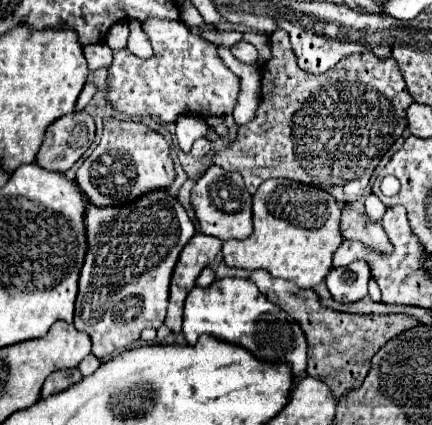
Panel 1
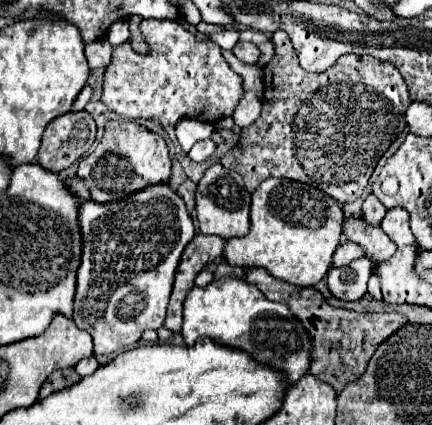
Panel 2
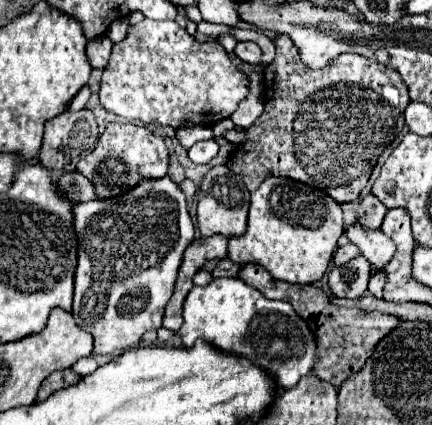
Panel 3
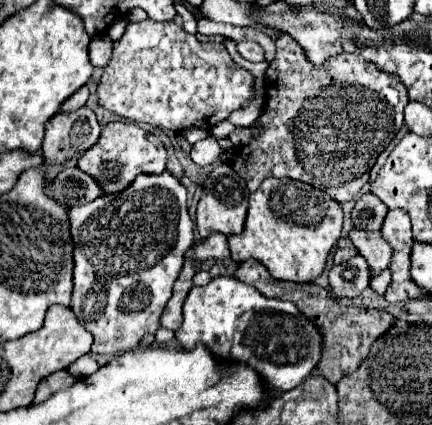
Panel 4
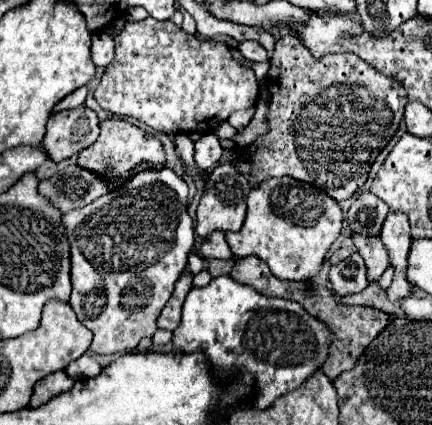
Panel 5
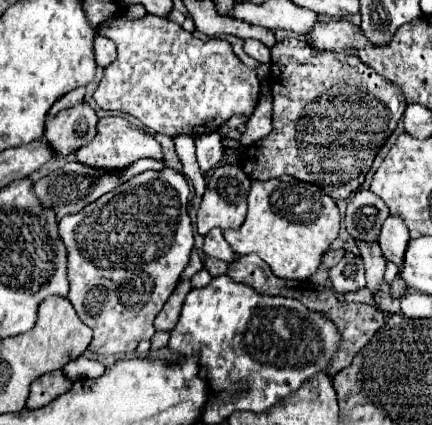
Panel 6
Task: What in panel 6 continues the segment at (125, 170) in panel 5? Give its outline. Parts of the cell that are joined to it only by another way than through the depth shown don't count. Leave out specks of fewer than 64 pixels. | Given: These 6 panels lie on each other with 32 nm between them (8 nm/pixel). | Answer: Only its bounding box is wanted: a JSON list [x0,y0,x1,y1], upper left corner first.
[76,116,164,170]

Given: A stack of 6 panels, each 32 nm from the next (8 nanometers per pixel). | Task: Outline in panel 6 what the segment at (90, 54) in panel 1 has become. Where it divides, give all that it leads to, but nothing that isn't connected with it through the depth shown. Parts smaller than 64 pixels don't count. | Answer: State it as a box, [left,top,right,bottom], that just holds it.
[94,36,116,68]

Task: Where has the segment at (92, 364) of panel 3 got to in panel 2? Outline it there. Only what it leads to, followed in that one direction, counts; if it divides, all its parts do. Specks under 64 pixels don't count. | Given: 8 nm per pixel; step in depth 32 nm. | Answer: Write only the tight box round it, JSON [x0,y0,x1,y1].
[76,356,100,376]

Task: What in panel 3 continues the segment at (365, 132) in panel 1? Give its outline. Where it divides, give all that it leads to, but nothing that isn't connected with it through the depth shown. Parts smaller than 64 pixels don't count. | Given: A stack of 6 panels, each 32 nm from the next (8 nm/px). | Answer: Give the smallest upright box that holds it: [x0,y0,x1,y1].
[226,34,410,204]

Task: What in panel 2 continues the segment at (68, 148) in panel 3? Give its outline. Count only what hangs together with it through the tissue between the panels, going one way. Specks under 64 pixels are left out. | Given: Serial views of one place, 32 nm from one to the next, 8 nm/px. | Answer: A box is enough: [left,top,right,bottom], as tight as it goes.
[38,110,96,172]

